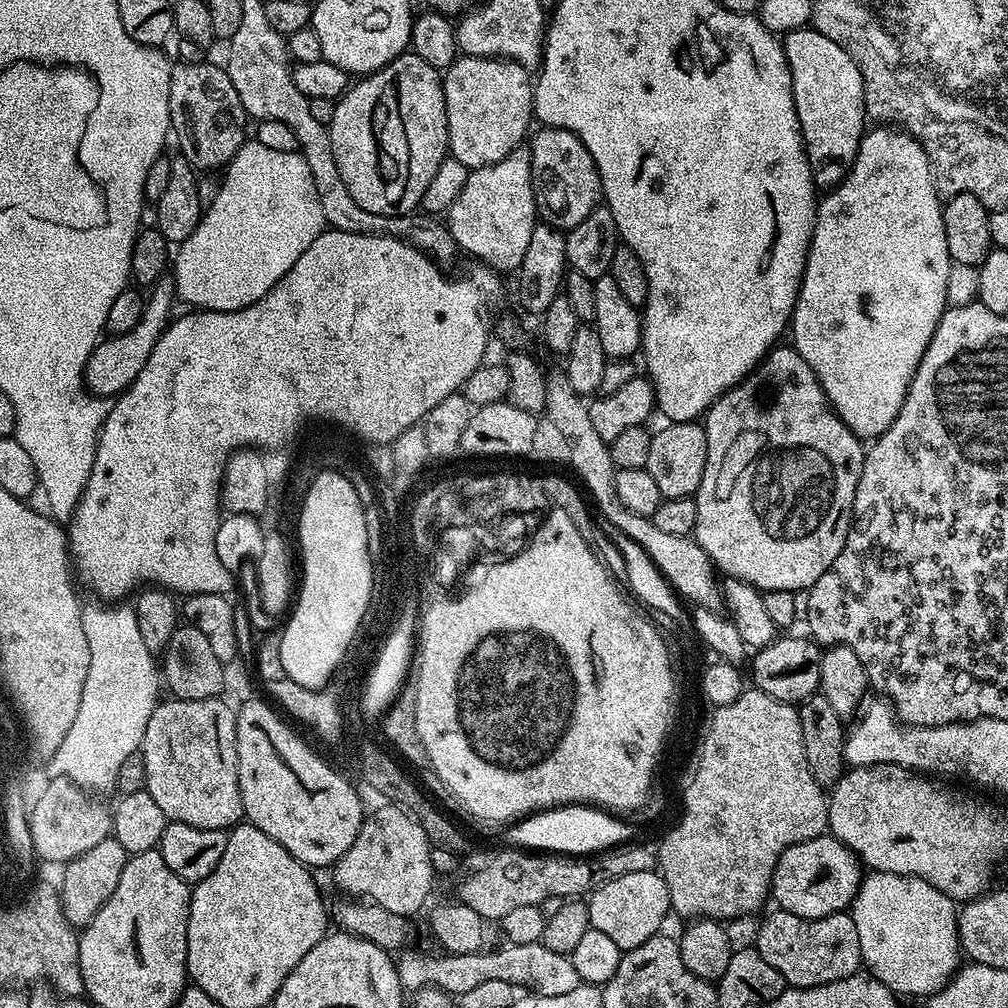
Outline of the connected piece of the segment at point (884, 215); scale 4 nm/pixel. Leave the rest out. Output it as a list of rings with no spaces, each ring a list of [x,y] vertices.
[[[895,126],[869,127],[858,146],[858,154],[854,158],[848,177],[825,196],[828,197],[825,200],[823,197],[816,205],[816,225],[808,247],[808,261],[804,267],[804,275],[800,277],[800,293],[792,311],[790,344],[798,354],[802,354],[802,358],[806,358],[810,370],[814,370],[822,390],[828,395],[829,404],[836,409],[842,422],[850,426],[855,436],[875,438],[887,430],[894,418],[898,418],[898,410],[902,410],[902,402],[918,370],[918,362],[922,362],[922,354],[926,354],[926,346],[930,346],[930,338],[948,303],[947,275],[950,274],[953,263],[946,250],[942,197],[936,190],[936,182],[932,178],[932,163],[928,161],[924,147],[909,132]]]

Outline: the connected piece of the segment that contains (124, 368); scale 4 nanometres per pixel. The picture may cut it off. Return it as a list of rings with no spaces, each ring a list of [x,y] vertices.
[[[172,282],[166,283],[156,284],[147,293],[142,322],[138,322],[134,330],[126,330],[126,334],[101,339],[95,350],[88,355],[88,361],[84,363],[84,382],[91,395],[97,398],[115,398],[128,389],[134,378],[138,378],[138,374],[142,374],[146,366],[146,358],[150,358],[150,350],[154,350],[158,338],[174,316],[172,300],[174,301],[176,296],[176,286]]]

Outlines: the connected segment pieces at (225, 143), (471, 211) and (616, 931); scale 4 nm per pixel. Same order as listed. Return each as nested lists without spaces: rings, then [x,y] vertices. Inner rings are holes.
[[[210,62],[173,63],[168,113],[171,131],[180,139],[179,151],[201,173],[223,169],[244,145],[250,114],[242,106],[234,82],[230,82],[227,67]]]
[[[528,146],[515,148],[502,162],[471,169],[462,194],[458,194],[454,206],[446,213],[446,227],[457,249],[477,256],[481,265],[500,274],[515,273],[519,269],[537,222],[536,195],[532,189],[532,149]]]
[[[656,870],[622,874],[622,878],[614,878],[614,882],[606,882],[606,886],[591,892],[586,903],[590,910],[592,928],[607,934],[620,947],[621,953],[634,950],[634,946],[642,946],[642,942],[657,935],[663,929],[660,927],[664,919],[670,916],[666,882]]]

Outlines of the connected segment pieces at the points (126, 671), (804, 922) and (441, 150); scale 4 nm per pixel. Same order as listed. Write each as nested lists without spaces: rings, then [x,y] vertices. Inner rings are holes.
[[[96,602],[100,604],[92,604],[83,609],[82,612],[82,630],[86,630],[86,638],[90,642],[90,670],[86,674],[86,686],[82,690],[82,702],[78,706],[78,715],[74,718],[74,726],[70,726],[70,730],[66,730],[66,738],[62,738],[62,746],[58,746],[54,763],[56,763],[56,772],[72,780],[78,787],[85,790],[96,790],[92,788],[109,788],[115,789],[116,779],[118,778],[118,769],[121,768],[122,762],[126,762],[126,758],[130,758],[130,754],[141,751],[144,743],[144,735],[146,734],[146,722],[150,722],[150,714],[156,708],[158,701],[161,699],[160,688],[162,692],[162,680],[158,675],[158,664],[154,661],[154,653],[146,646],[146,642],[142,642],[142,633],[138,630],[138,622],[136,621],[136,613],[131,607],[120,608],[124,606],[113,606],[108,602]]]
[[[772,910],[756,932],[754,947],[770,966],[774,966],[774,970],[778,970],[778,974],[782,974],[785,985],[793,988],[813,988],[845,980],[862,968],[858,929],[847,911],[811,920]]]
[[[405,50],[397,60],[390,61],[380,71],[372,73],[371,76],[357,79],[348,91],[339,100],[335,101],[335,105],[333,120],[327,126],[330,134],[330,146],[334,146],[334,162],[338,162],[338,170],[342,174],[342,182],[346,182],[348,196],[354,198],[354,202],[358,202],[358,206],[362,206],[362,210],[370,210],[370,214],[407,216],[415,213],[420,208],[422,194],[426,194],[426,186],[430,186],[430,178],[434,178],[438,166],[442,166],[442,162],[449,155],[446,98],[444,97],[444,81],[441,73],[434,66],[422,62],[422,58],[418,58],[418,54]]]

